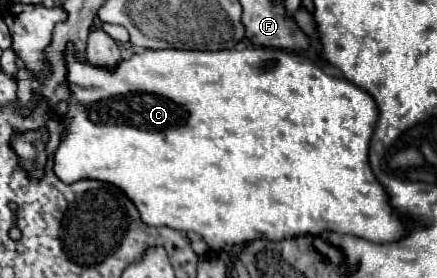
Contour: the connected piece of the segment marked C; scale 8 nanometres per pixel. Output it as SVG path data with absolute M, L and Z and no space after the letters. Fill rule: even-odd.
M67 43L67 85L71 91L69 111L63 117L65 131L63 139L53 155L53 171L63 183L77 183L79 179L99 179L103 183L111 183L119 187L137 207L143 223L155 227L171 227L179 231L193 231L203 237L203 241L219 251L225 245L247 243L253 239L271 239L279 241L285 237L297 235L321 235L325 229L333 229L337 233L349 233L375 243L389 243L401 239L405 235L405 223L391 209L387 195L379 181L375 179L367 151L369 141L377 123L377 105L367 95L367 91L355 87L347 79L331 77L323 73L317 65L313 65L307 57L279 51L271 47L253 47L253 49L223 49L223 51L187 51L187 49L147 49L143 53L135 53L129 59L121 59L113 69L111 67L95 67L87 61L81 61L75 51L71 51L71 43ZM97 103L99 105L99 123L93 123L87 115L87 109Z

